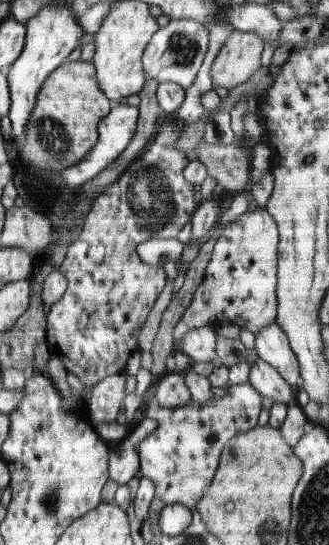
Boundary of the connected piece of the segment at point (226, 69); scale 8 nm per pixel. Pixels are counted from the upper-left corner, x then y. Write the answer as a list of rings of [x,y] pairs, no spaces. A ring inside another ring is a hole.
[[[233,30],[213,60],[213,85],[230,90],[247,82],[262,65],[263,46],[261,36],[253,32]]]

